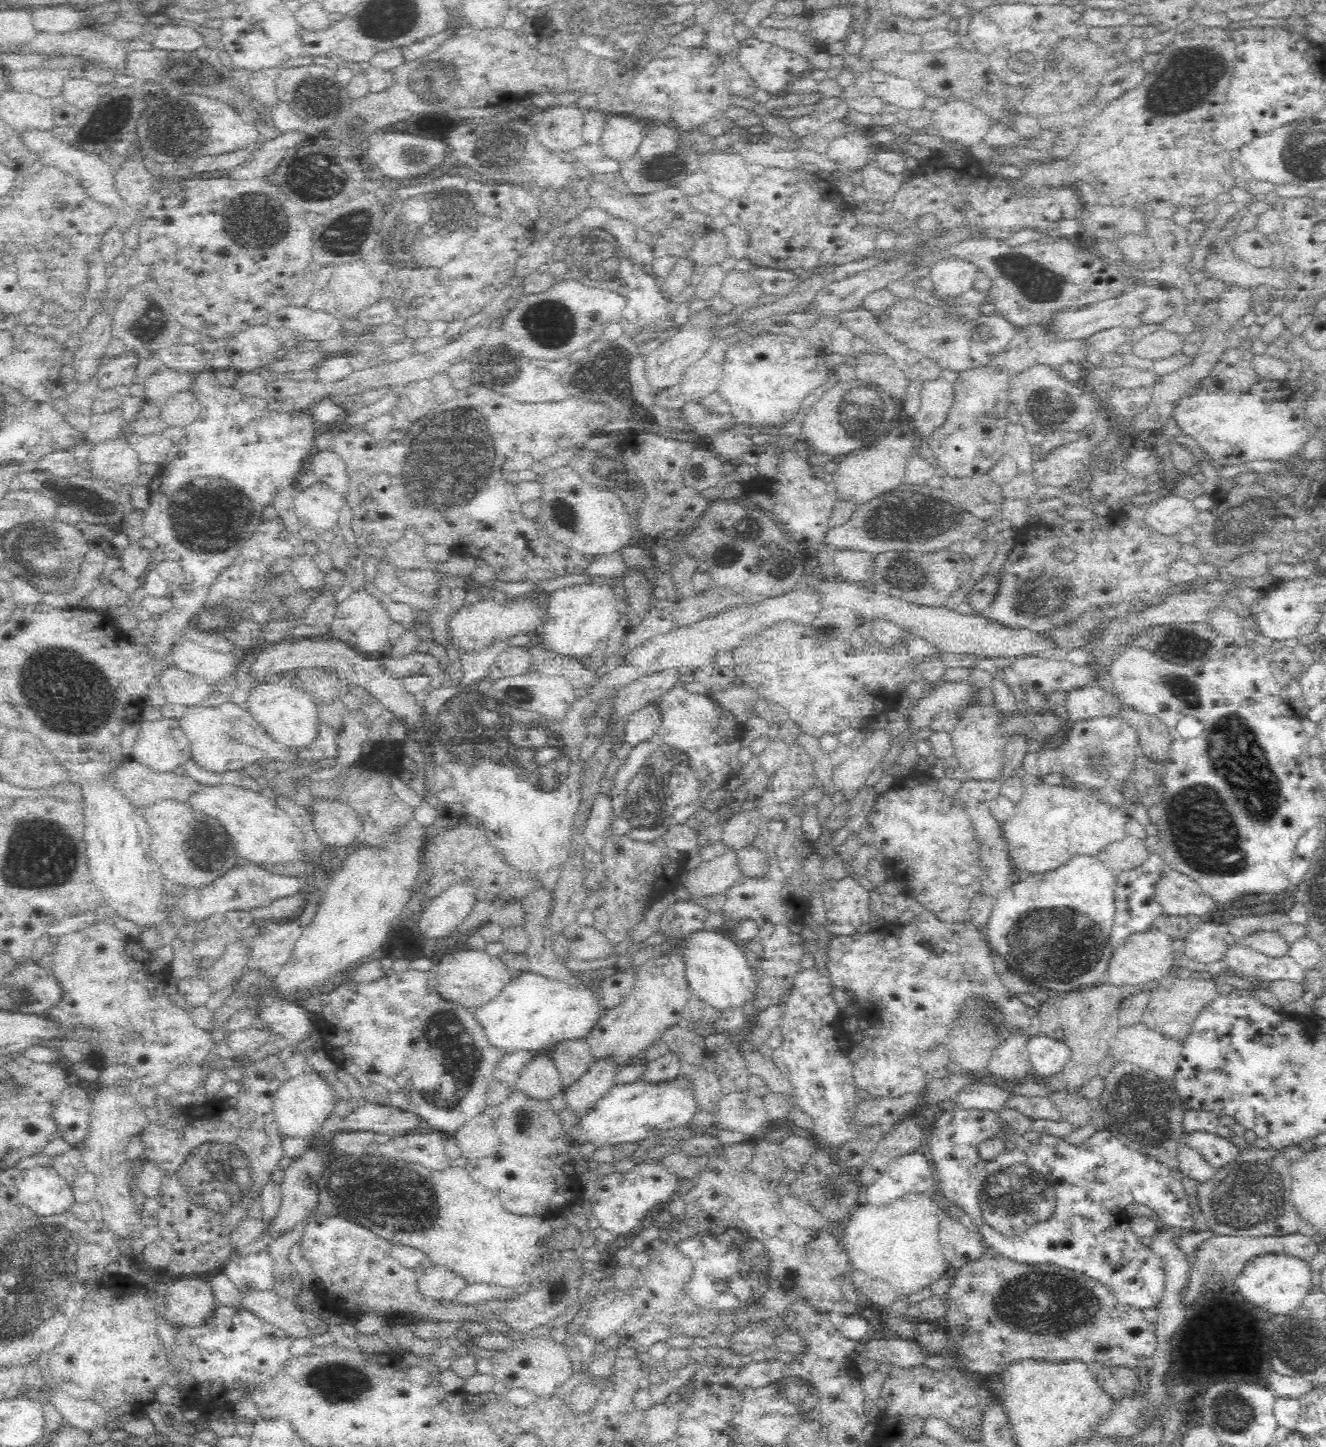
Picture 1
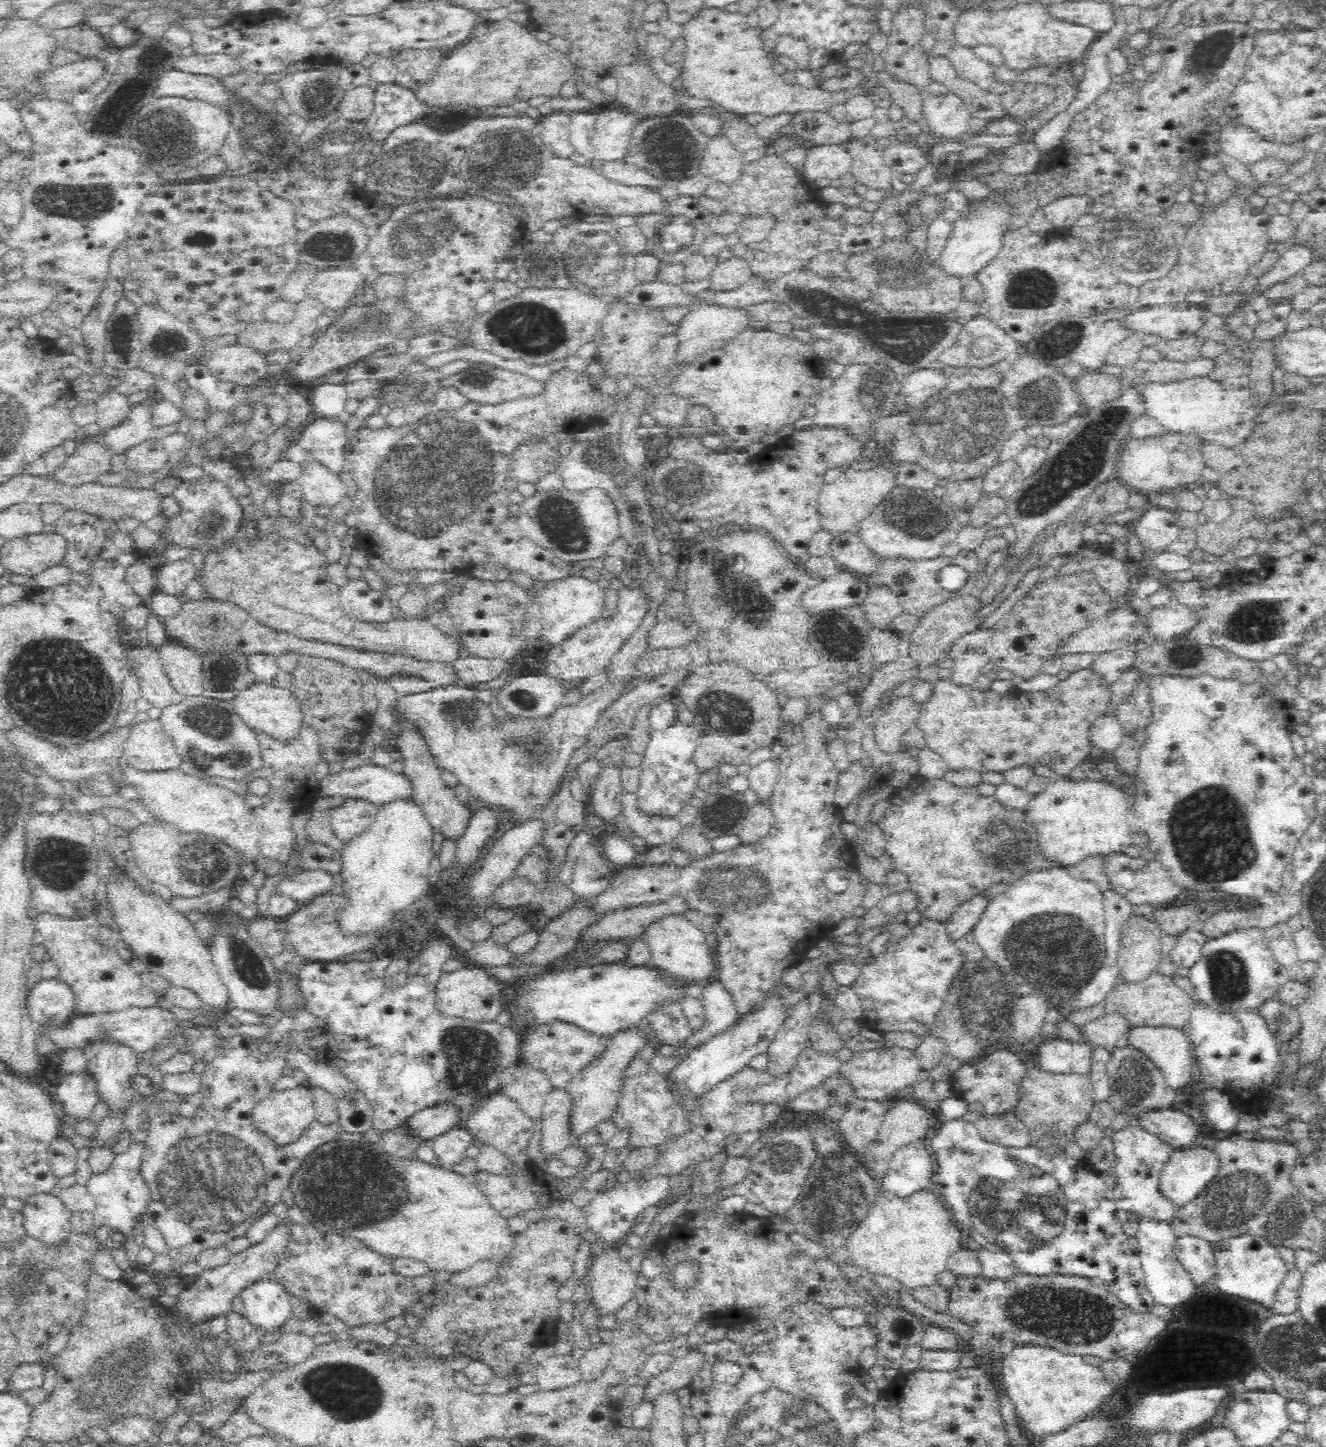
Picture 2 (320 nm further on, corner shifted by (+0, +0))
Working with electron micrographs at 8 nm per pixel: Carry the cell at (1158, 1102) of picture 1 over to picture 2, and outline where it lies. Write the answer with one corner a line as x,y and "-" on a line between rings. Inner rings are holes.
1130,1047
1114,1048
1107,1062
1110,1096
1107,1099
1114,1114
1122,1114
1130,1125
1138,1124
1146,1113
1172,1109
1176,1102
1176,1089
1169,1085
1162,1071
1142,1052

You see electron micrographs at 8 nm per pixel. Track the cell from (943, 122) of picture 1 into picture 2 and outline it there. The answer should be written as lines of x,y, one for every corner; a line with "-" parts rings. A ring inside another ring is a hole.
925,93
923,110
931,131
944,138
960,140
970,128
970,111
955,94
931,96

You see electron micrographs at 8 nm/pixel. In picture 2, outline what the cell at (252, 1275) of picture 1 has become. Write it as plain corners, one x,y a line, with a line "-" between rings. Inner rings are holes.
262,1276
241,1292
243,1314
259,1332
276,1332
292,1316
290,1294
277,1279

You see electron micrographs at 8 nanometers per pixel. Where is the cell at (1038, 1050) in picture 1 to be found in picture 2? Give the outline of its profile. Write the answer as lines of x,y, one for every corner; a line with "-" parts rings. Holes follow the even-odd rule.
1045,1039
1037,1046
1037,1055
1037,1066
1047,1073
1085,1074
1091,1070
1090,1043

